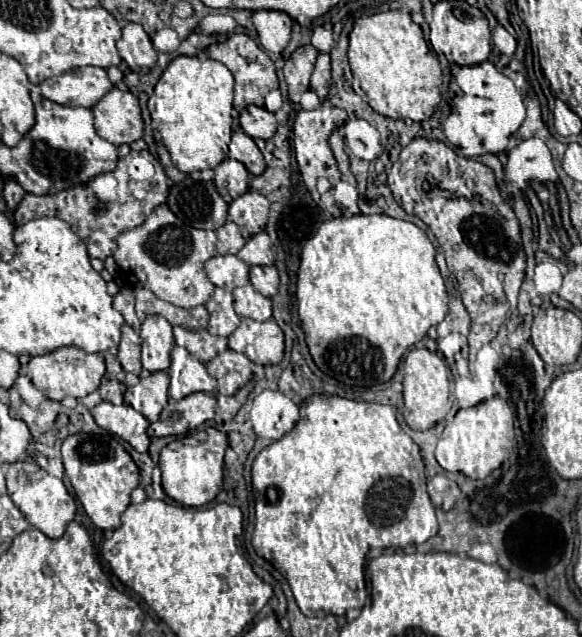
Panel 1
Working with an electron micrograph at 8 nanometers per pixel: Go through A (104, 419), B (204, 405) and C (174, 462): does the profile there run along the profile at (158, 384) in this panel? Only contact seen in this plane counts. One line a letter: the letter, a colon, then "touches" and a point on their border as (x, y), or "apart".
A: touches (138, 411)
B: touches (160, 412)
C: apart

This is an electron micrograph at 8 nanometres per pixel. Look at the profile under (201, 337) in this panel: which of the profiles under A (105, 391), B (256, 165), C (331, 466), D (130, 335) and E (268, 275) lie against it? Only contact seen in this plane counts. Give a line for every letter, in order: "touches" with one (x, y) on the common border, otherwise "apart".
A: apart
B: apart
C: apart
D: apart
E: apart

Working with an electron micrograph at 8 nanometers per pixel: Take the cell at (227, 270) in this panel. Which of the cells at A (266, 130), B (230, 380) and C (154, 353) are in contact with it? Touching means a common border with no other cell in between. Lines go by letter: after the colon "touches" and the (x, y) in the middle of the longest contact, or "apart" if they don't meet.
A: apart
B: apart
C: apart

